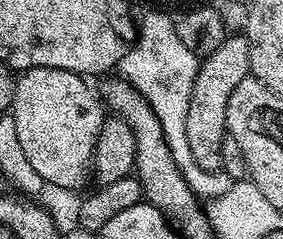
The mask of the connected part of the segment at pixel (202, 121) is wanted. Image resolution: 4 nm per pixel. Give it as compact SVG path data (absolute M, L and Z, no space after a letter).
M240 33L229 34L227 39L214 49L214 53L203 56L198 73L194 77L194 93L190 93L190 109L186 112L186 141L194 161L207 171L219 171L222 165L222 141L226 137L226 105L230 93L250 75L250 45Z

